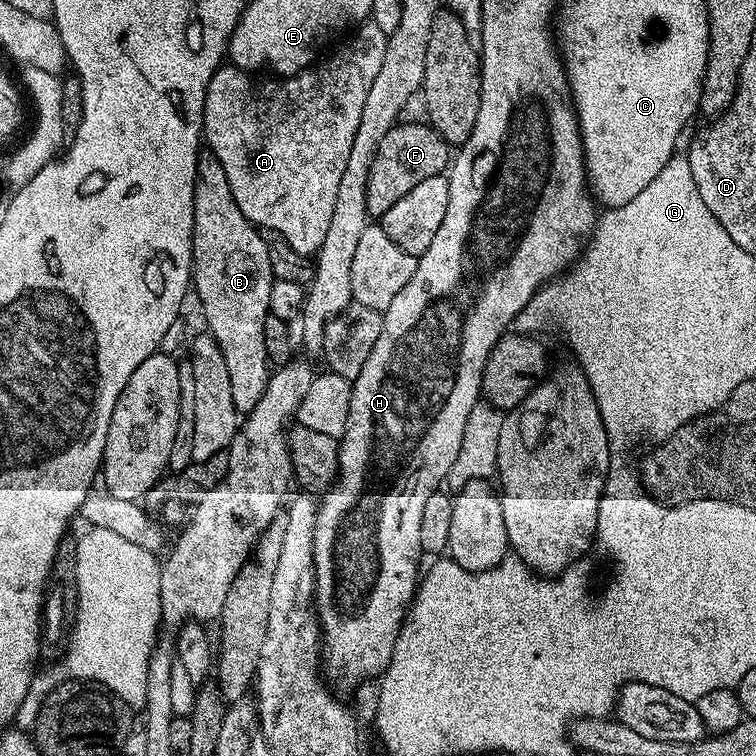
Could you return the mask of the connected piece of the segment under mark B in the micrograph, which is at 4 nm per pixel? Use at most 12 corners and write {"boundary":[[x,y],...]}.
{"boundary":[[196,161],[192,278],[237,413],[258,406],[274,277],[261,229]]}

